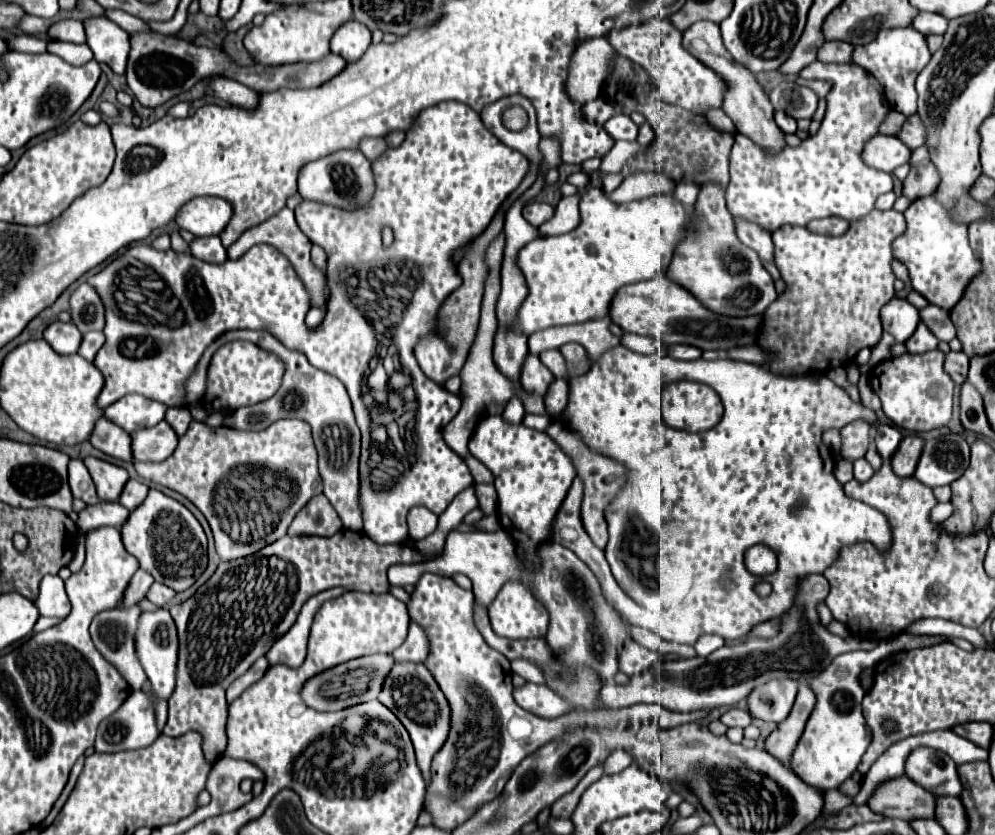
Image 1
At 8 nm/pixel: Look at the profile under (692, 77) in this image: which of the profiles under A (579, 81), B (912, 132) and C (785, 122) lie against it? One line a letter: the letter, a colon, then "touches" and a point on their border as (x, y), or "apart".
A: touches (611, 46)
B: apart
C: apart

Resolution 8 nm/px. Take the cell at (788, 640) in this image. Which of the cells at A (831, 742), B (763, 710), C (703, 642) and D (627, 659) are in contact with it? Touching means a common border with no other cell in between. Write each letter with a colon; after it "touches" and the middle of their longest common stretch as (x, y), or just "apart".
A: touches (839, 654)
B: touches (771, 679)
C: touches (710, 653)
D: touches (643, 671)

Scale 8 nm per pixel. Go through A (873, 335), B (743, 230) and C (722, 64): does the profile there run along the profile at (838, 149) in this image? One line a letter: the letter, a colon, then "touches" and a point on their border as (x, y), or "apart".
A: touches (789, 224)
B: touches (755, 223)
C: touches (758, 145)

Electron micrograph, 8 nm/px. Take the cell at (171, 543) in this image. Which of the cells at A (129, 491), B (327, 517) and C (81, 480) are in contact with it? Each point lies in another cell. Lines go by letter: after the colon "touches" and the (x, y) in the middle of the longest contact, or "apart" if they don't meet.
A: touches (143, 500)
B: apart
C: apart

